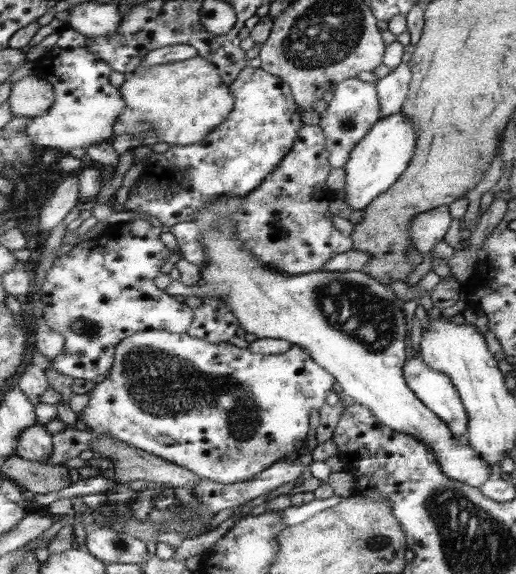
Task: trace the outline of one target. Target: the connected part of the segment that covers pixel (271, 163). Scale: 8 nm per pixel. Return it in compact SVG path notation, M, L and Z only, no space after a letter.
M249 66L237 76L235 81L231 82L230 90L233 93L231 115L200 143L171 146L165 153L155 153L149 146L132 148L135 152L133 161L145 162L145 165L132 186L128 199L124 202L125 209L139 211L147 218L157 217L164 228L169 229L172 225L181 222L193 222L194 211L217 198L225 195L247 196L255 188L264 184L264 181L275 172L280 162L292 149L301 126L305 125L289 85L267 70Z

